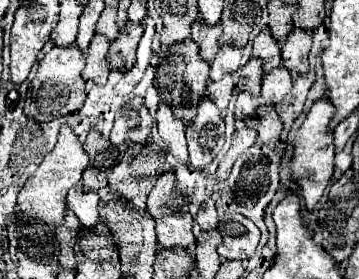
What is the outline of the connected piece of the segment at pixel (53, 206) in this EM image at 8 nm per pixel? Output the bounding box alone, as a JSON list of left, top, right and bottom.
[18,125,88,227]

